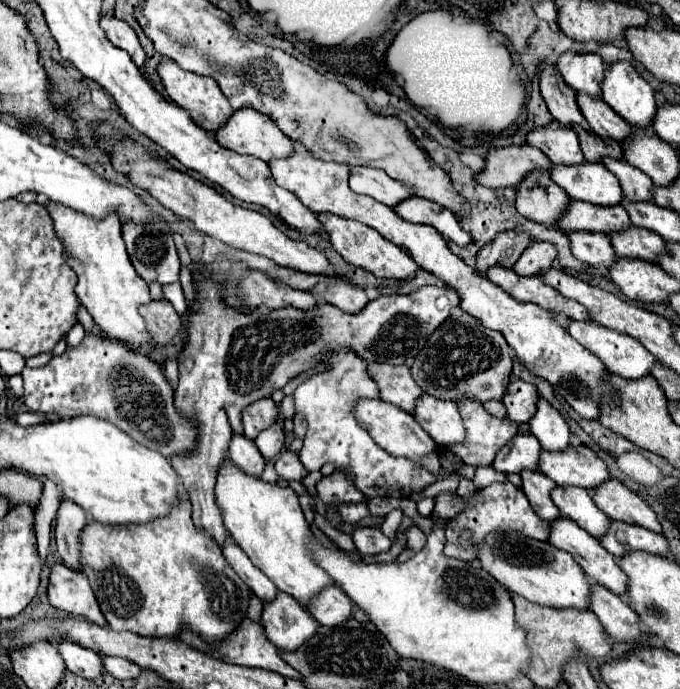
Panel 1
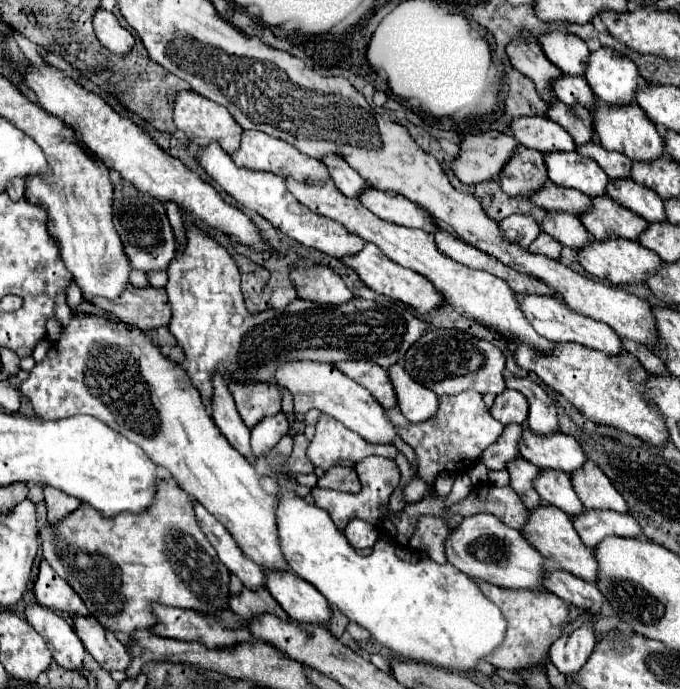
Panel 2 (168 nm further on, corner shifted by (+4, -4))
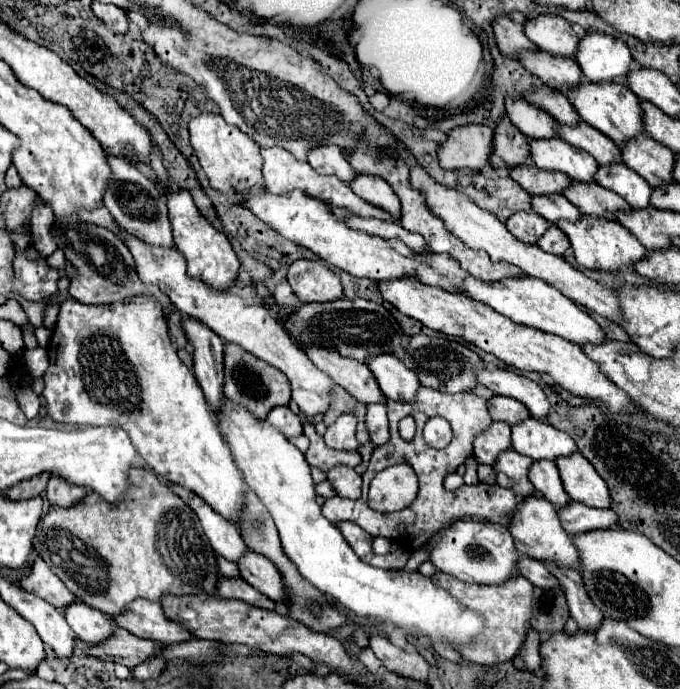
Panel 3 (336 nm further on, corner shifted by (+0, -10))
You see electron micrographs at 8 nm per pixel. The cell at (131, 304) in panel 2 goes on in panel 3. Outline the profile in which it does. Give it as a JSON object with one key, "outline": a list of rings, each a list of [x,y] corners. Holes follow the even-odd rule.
{"outline":[[[85,221],[69,223],[69,227],[57,227],[57,223],[53,223],[53,237],[59,243],[59,249],[65,251],[65,259],[69,259],[77,269],[77,277],[71,281],[69,293],[79,303],[111,305],[117,301],[133,301],[137,295],[149,295],[163,305],[165,315],[173,311],[173,303],[163,291],[141,283],[129,249],[111,231],[97,225],[89,225]]]}

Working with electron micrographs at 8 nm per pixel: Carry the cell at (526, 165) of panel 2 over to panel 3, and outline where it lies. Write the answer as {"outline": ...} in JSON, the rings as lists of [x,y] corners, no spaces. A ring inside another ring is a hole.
{"outline":[[[507,117],[497,125],[495,129],[497,135],[497,147],[495,155],[499,155],[505,163],[507,169],[515,169],[521,165],[531,165],[531,151],[529,151],[529,139],[521,135]]]}

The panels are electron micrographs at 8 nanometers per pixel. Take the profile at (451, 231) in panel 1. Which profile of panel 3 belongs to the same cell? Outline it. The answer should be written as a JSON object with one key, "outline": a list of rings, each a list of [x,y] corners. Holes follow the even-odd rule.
{"outline":[[[357,175],[357,181],[349,183],[349,187],[351,187],[351,191],[355,195],[359,195],[361,199],[365,199],[373,207],[379,207],[379,209],[387,211],[397,221],[401,219],[399,199],[393,193],[393,189],[389,187],[389,183],[385,183],[385,179],[375,177],[375,175]]]}

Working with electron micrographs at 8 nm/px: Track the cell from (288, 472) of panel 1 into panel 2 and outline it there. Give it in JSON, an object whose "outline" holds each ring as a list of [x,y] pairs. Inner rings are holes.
{"outline":[[[303,433],[295,435],[293,453],[291,453],[289,459],[287,459],[287,469],[289,469],[289,473],[299,475],[299,473],[311,473],[311,471],[315,469],[313,463],[307,459],[307,447],[309,447],[309,439],[307,439]]]}

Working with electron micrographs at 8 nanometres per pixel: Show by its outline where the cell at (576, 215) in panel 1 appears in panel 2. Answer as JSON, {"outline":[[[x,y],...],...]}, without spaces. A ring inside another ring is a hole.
{"outline":[[[549,181],[541,193],[533,193],[531,201],[545,211],[567,211],[577,217],[591,207],[591,199],[585,197],[585,193],[577,193],[577,189],[561,189],[559,185],[553,185],[553,181]]]}

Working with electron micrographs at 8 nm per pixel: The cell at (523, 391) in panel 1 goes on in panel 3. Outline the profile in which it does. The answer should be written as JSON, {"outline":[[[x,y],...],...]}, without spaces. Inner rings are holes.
{"outline":[[[495,395],[489,401],[489,415],[493,421],[505,421],[509,425],[515,425],[529,419],[529,409],[521,401]]]}

